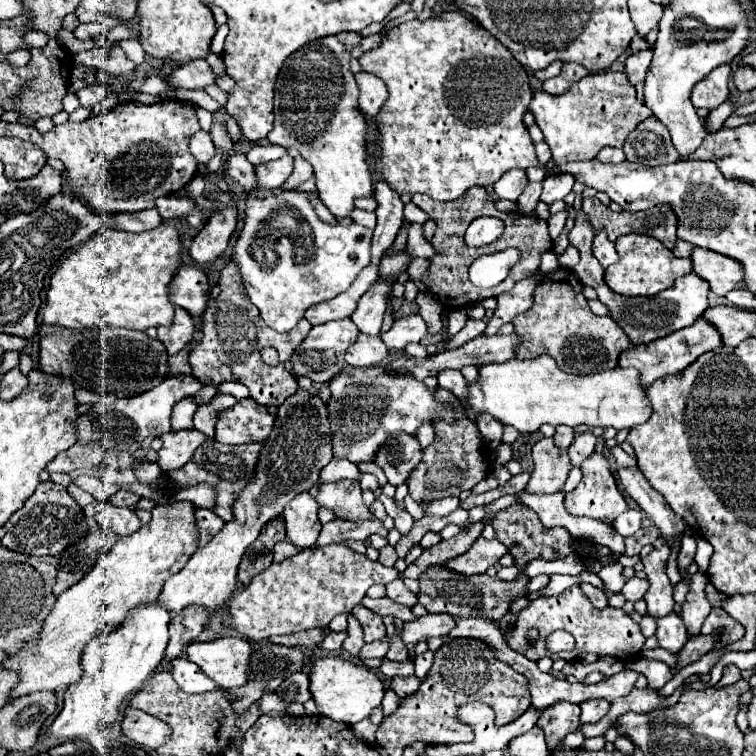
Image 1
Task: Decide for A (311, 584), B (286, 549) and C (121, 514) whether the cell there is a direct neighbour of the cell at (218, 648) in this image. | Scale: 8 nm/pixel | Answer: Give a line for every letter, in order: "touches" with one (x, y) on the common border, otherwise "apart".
A: touches (247, 640)
B: apart
C: apart

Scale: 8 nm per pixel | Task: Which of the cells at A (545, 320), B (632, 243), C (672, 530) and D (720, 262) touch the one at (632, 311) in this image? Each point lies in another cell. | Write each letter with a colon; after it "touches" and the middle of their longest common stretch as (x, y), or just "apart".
A: touches (621, 329)
B: touches (640, 295)
C: apart
D: touches (702, 279)

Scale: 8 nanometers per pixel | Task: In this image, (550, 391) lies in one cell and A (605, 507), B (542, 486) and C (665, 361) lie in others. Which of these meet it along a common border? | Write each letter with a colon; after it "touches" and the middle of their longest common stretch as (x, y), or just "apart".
A: apart
B: apart
C: touches (637, 371)

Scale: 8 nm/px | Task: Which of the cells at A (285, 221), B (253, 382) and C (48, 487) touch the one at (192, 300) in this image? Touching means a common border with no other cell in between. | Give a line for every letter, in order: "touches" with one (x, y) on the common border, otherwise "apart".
A: apart
B: touches (205, 308)
C: apart

